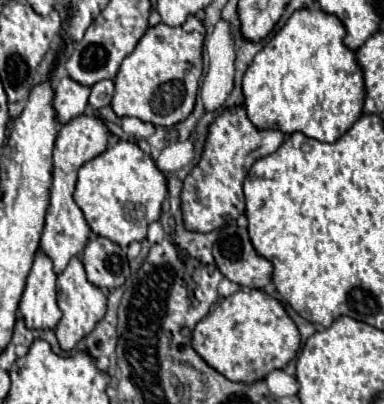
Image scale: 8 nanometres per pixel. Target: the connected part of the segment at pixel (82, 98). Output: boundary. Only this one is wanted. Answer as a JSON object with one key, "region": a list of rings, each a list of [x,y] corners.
{"region":[[[60,66],[56,70],[56,76],[52,80],[52,88],[54,88],[52,106],[56,110],[56,118],[58,118],[58,122],[62,126],[68,124],[72,118],[78,118],[78,116],[82,116],[86,112],[90,88],[74,82],[68,76],[64,66]]]}

